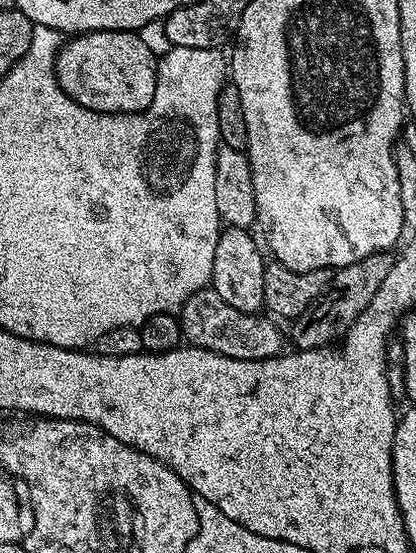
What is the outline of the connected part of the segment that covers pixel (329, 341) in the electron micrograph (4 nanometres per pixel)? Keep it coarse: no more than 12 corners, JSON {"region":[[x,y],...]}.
{"region":[[372,253],[334,272],[292,318],[297,349],[340,342],[395,260]]}

